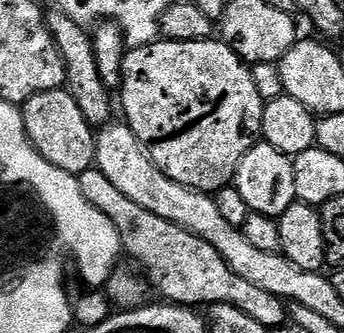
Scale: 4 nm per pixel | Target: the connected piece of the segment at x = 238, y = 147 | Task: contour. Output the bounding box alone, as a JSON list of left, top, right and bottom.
[118,40,265,192]

